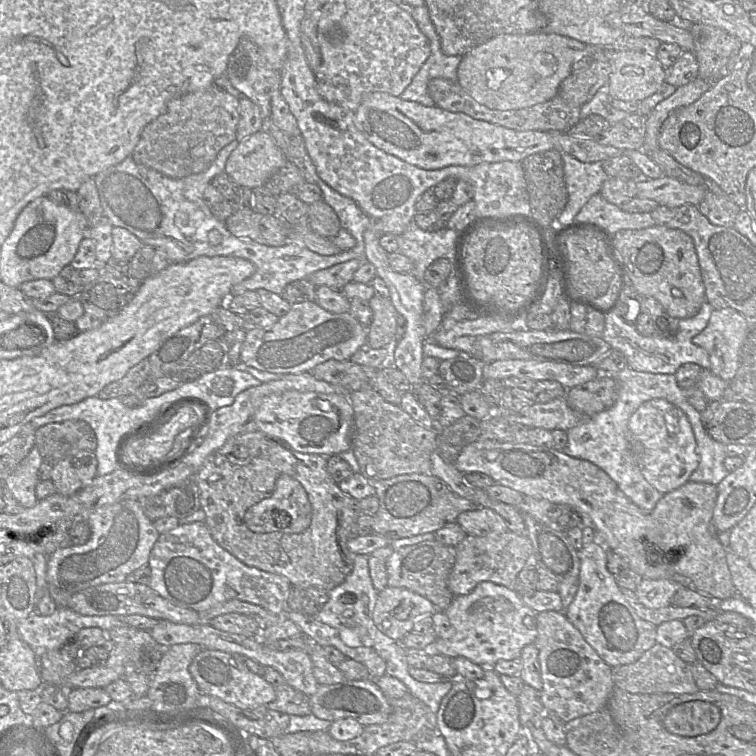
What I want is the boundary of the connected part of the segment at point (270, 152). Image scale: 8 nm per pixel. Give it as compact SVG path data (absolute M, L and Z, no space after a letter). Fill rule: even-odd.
M259 130L239 142L229 155L224 173L241 187L262 186L284 164L283 152L267 130Z

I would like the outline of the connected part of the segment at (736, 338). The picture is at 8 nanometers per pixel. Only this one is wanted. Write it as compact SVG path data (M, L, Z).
M715 309L706 328L693 338L709 355L709 370L730 382L740 366L742 347L750 331L750 320L732 309Z

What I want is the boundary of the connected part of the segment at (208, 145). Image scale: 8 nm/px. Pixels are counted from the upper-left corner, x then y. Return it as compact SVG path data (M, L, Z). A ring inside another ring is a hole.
M211 85L205 89L171 99L166 111L142 130L132 158L135 163L160 174L180 179L193 174L191 163L203 160L211 164L219 151L236 139L239 122L239 100Z

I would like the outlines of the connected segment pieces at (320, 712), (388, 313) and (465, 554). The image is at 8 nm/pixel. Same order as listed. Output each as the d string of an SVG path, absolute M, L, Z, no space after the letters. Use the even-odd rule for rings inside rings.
M373 679L347 680L331 685L319 685L315 693L309 696L311 712L317 718L330 722L353 718L363 726L382 724L389 718L392 708L387 697Z
M374 295L368 303L372 310L372 321L367 327L367 345L373 349L379 349L397 344L394 342L397 311L390 299Z
M511 530L499 535L466 535L455 549L455 563L448 578L448 588L454 596L467 595L476 585L484 581L514 588L515 580L521 570L537 567L528 535L518 535Z

